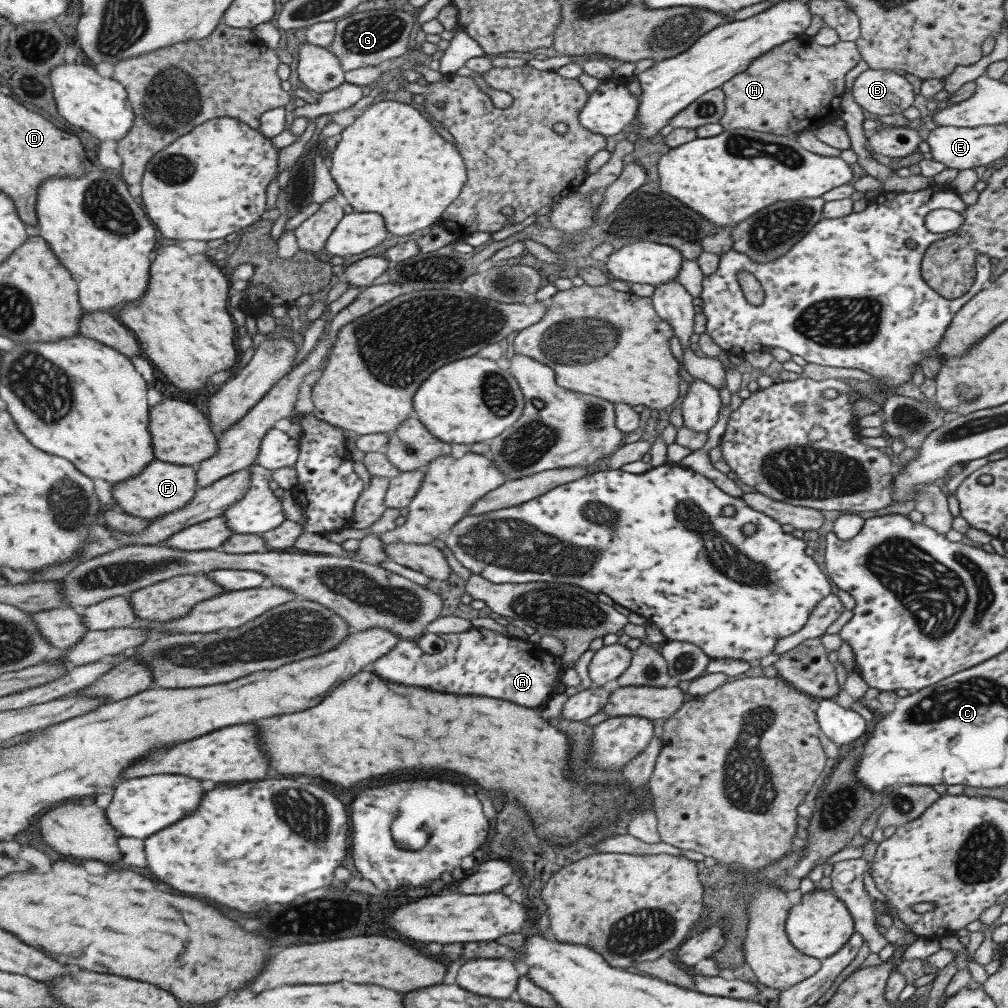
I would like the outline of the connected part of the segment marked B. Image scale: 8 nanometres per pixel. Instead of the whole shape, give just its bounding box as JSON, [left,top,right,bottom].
[851,69,915,118]

